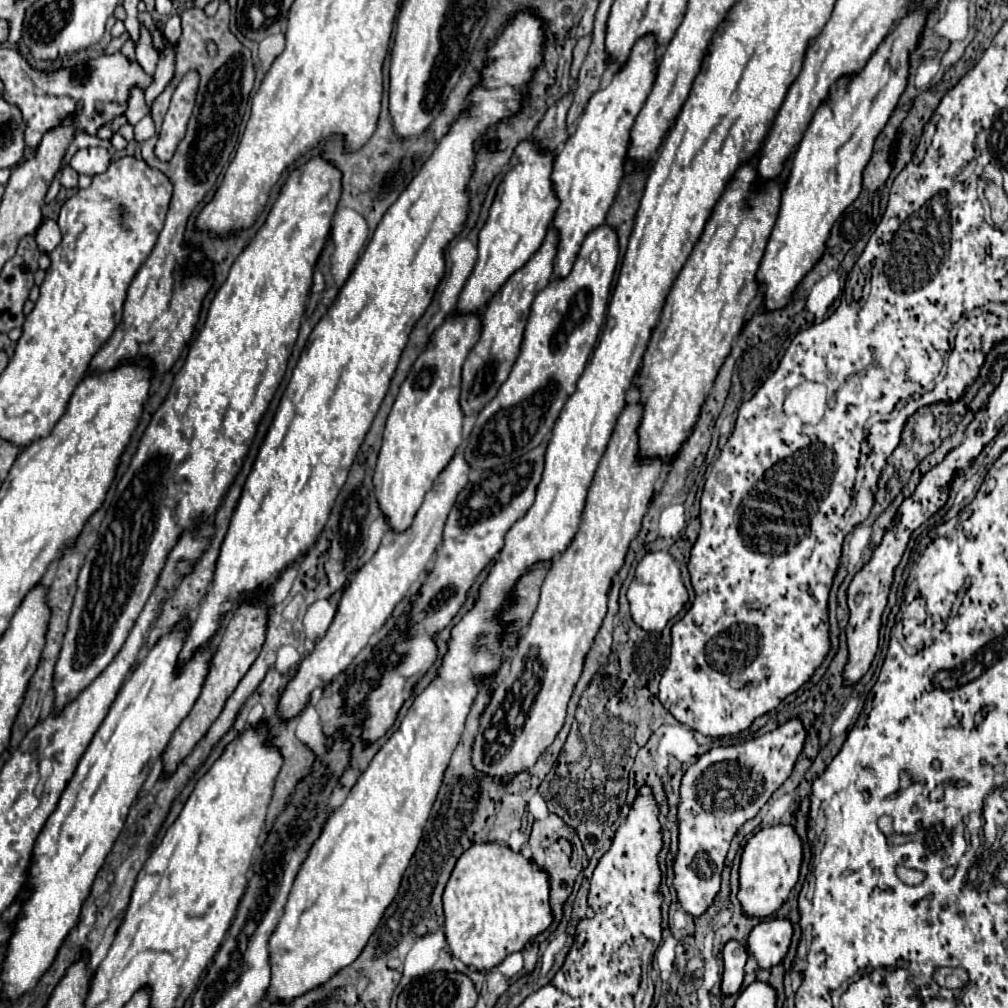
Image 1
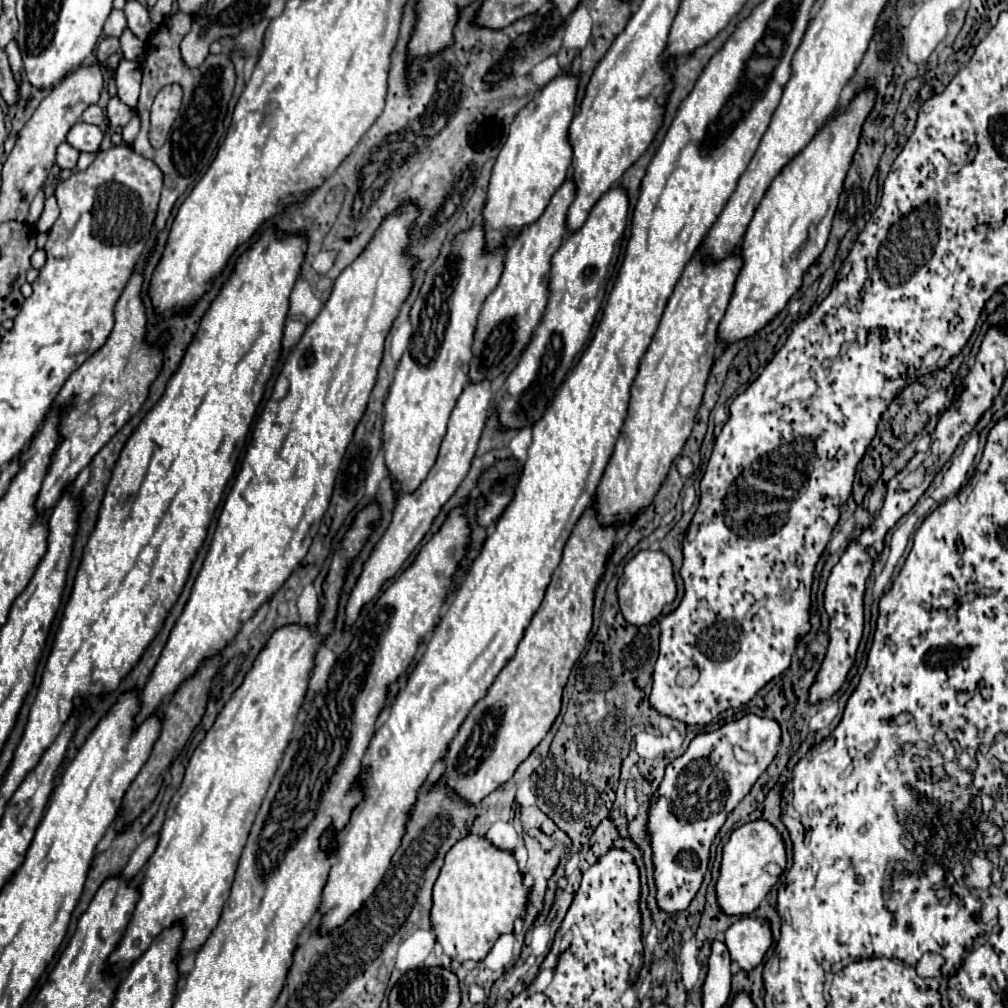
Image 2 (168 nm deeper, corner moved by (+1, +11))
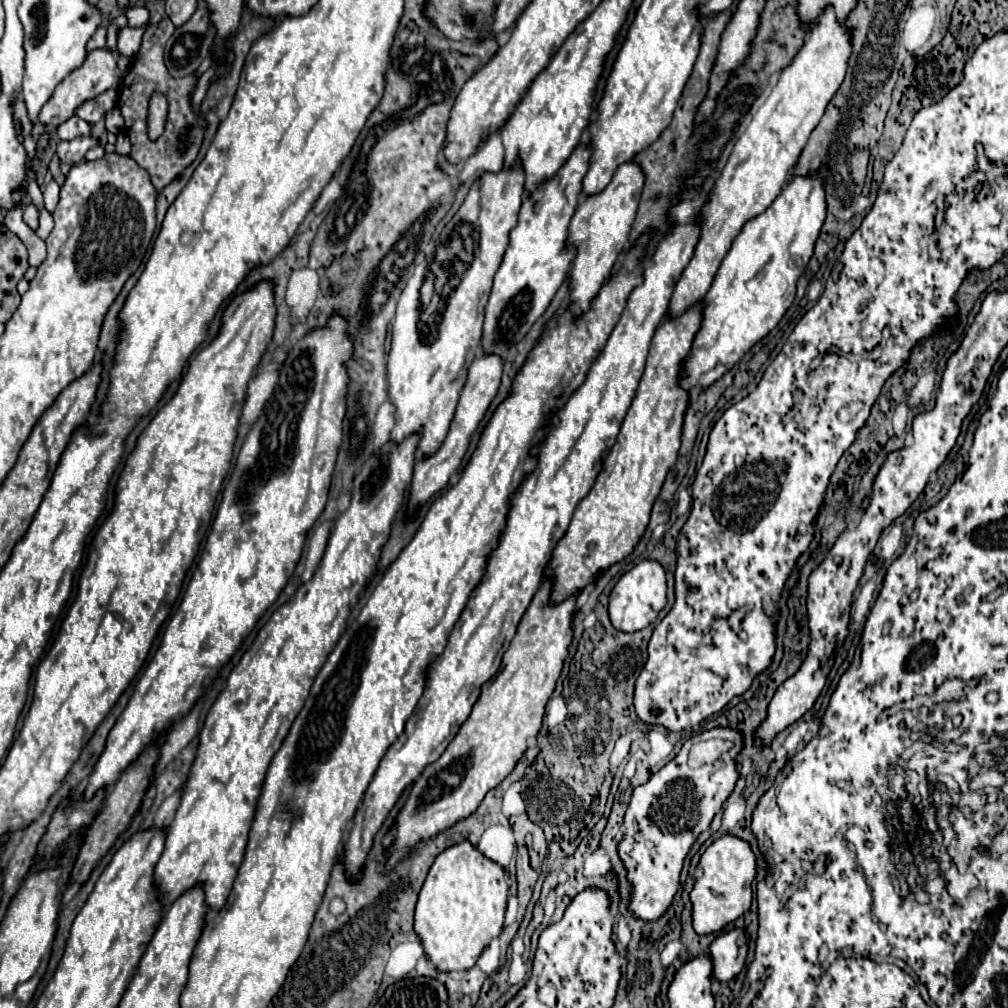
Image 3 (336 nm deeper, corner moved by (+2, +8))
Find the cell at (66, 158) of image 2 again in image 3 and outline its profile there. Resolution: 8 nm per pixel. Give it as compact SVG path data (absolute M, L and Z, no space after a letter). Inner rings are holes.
M88 136L88 138L74 138L74 140L68 140L68 142L60 142L58 144L58 158L64 162L64 164L80 164L84 160L84 154L86 150L90 150L92 146L96 146L98 142Z

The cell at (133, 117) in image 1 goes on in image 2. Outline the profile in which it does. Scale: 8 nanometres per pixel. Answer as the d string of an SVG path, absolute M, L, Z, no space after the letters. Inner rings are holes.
M121 57L119 69L117 69L117 95L123 103L127 103L131 109L135 109L139 99L139 85L141 85L141 71L137 71L139 65L135 61L127 61Z

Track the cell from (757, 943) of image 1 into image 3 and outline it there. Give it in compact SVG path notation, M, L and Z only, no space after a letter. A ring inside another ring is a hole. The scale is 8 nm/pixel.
M734 928L730 932L720 934L710 944L710 954L714 960L714 978L728 982L736 978L746 966L750 936L742 928Z

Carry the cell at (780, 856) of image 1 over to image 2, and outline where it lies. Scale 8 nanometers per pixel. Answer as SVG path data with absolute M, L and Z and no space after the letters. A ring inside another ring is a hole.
M759 819L759 821L745 823L741 827L733 829L729 841L723 845L719 879L717 879L717 885L715 885L719 909L725 915L749 915L749 913L753 913L759 907L759 903L765 899L769 889L775 885L775 881L779 879L783 869L785 869L785 843L783 843L781 835L775 831L773 825L769 825L767 821Z

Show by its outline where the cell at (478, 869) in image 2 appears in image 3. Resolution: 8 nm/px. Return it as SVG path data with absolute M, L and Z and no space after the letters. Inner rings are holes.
M468 840L446 848L442 854L438 854L436 862L432 864L432 870L428 872L428 878L420 890L418 904L416 904L416 922L414 930L420 936L426 956L440 972L452 972L452 970L470 970L476 960L480 958L482 950L500 936L504 928L504 910L508 904L508 882L506 872L500 864L486 858L474 844Z

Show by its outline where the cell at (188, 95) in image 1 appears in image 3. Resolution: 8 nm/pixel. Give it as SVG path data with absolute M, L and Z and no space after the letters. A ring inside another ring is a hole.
M154 92L148 108L148 136L150 140L158 140L164 134L168 118L168 98L162 92Z

